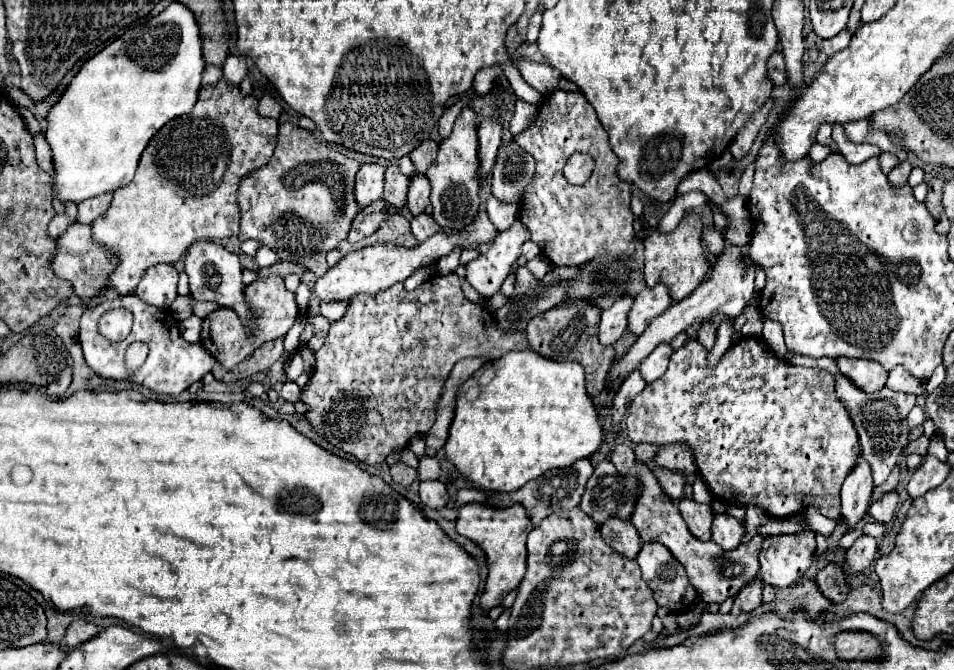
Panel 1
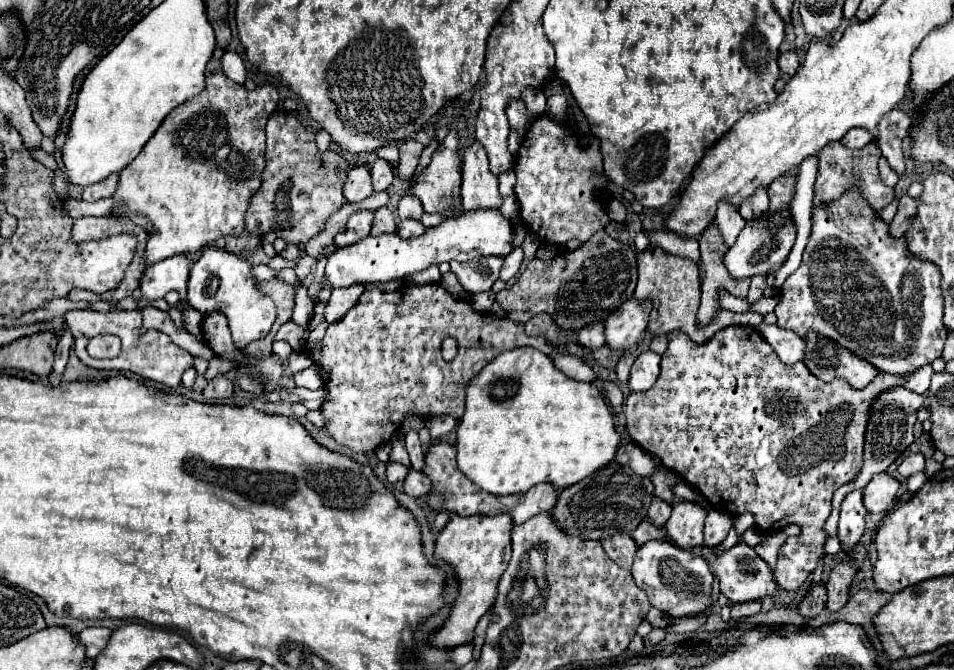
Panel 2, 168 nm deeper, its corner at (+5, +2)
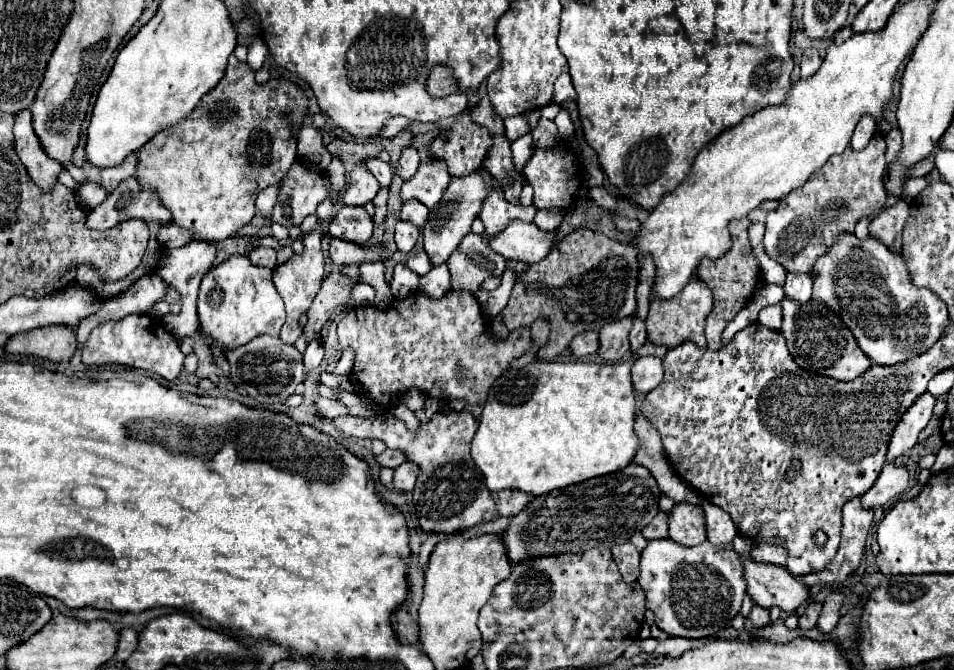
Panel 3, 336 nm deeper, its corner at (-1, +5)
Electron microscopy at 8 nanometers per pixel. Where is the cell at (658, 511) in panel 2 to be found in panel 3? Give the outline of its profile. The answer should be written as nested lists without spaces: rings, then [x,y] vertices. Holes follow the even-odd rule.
[[[658,511],[658,515],[652,519],[652,523],[642,529],[644,537],[648,537],[648,539],[662,539],[662,537],[666,537],[668,535],[666,521],[668,521],[668,515],[664,511]]]

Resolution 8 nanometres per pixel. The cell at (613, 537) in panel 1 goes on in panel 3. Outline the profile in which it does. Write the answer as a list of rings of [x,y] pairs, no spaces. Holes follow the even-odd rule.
[[[622,543],[622,545],[612,547],[612,555],[614,555],[614,561],[618,563],[618,569],[624,581],[634,583],[640,571],[640,551],[632,547],[632,543]]]

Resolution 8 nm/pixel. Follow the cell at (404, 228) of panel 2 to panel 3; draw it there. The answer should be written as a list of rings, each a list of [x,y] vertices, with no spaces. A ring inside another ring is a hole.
[[[398,221],[396,223],[394,239],[396,239],[396,245],[398,245],[400,251],[408,253],[416,245],[418,237],[420,237],[420,229],[414,223],[408,223],[408,221]]]

